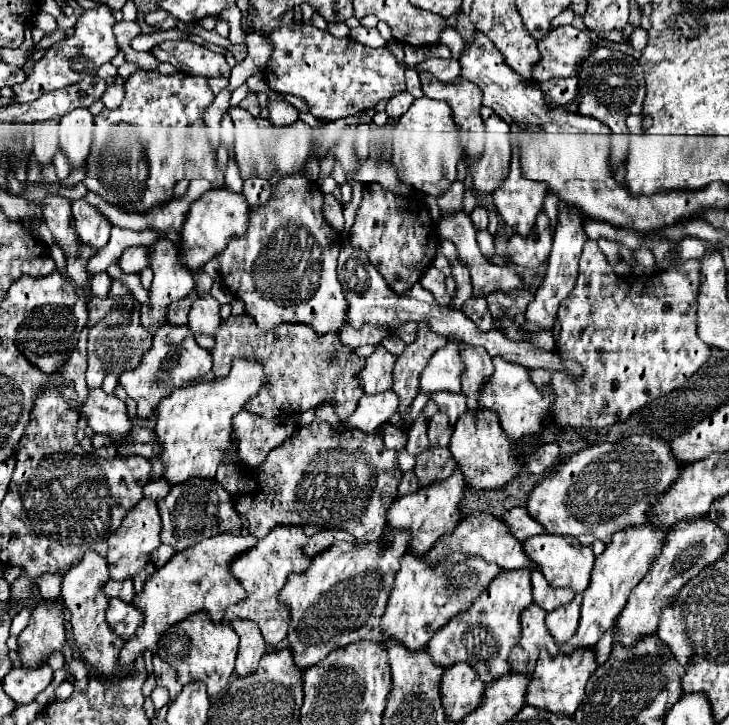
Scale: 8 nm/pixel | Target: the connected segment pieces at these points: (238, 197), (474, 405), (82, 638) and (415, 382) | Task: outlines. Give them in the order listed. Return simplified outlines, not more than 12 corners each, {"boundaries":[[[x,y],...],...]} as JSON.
{"boundaries":[[[211,189],[191,203],[179,263],[201,269],[249,223],[241,193]],[[463,349],[463,393],[467,407],[479,411],[479,389],[493,375],[485,349]],[[87,551],[61,599],[75,645],[109,675],[125,641],[105,621],[107,559]],[[419,325],[393,369],[397,413],[407,417],[419,393],[419,375],[445,337]]]}

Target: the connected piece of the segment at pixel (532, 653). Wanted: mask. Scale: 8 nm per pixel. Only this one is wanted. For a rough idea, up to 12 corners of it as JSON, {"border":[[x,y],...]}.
{"border":[[529,605],[521,613],[517,655],[509,655],[511,673],[533,673],[541,647],[559,655],[547,633],[545,609]]}

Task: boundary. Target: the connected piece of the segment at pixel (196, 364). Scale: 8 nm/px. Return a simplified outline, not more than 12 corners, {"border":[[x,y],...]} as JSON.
{"border":[[163,325],[119,377],[149,419],[175,387],[211,371],[189,327]]}

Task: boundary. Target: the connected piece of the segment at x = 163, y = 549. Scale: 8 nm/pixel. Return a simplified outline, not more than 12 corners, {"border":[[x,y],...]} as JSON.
{"border":[[161,544],[151,553],[151,565],[163,567],[175,549],[171,545]]}

